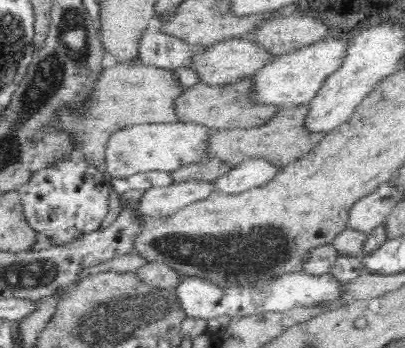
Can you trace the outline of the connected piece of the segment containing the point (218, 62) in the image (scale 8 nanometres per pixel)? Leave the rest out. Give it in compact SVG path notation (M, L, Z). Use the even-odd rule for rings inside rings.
M233 37L208 46L201 56L195 58L195 64L191 68L199 74L201 82L212 85L229 85L230 82L237 79L257 75L259 70L275 62L275 58L277 55L273 54L273 50L261 44L256 38Z

